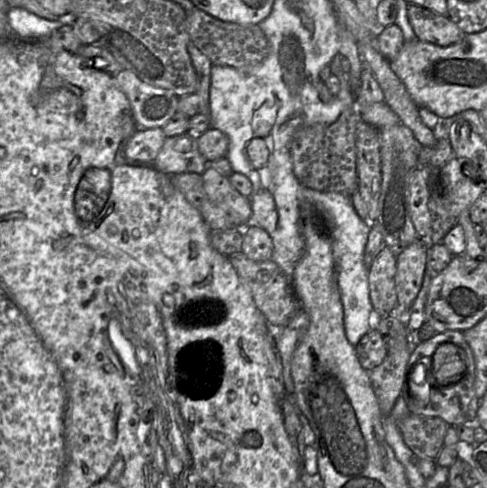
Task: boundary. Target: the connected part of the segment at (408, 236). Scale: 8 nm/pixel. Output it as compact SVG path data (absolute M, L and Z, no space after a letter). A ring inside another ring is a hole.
M401 122L380 129L381 186L376 224L384 245L398 256L407 246L417 241L418 236L410 217L408 185L412 173L419 167L421 144L412 131Z

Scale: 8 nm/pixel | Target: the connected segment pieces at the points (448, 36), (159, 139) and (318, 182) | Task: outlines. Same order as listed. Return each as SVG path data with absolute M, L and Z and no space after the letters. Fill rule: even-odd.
M416 4L408 5L408 19L418 40L447 47L466 35L448 15L440 15Z
M137 128L124 148L130 161L153 164L166 139L162 128Z
M355 104L344 110L332 124L311 124L295 130L290 142L293 172L298 181L320 192L352 195L358 190L355 130L360 115Z

